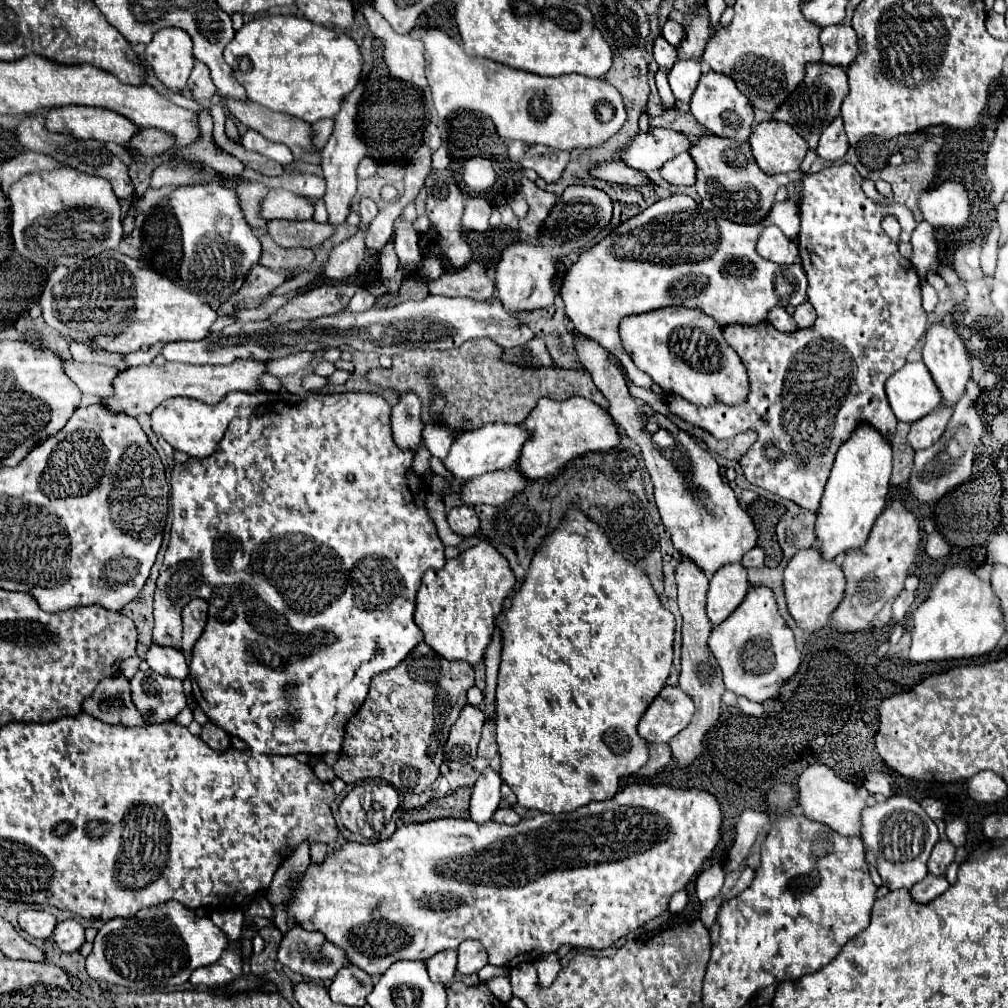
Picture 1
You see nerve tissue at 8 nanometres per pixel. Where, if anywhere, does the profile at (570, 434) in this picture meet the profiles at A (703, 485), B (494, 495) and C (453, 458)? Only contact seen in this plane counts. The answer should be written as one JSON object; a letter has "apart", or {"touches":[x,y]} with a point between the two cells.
{"A":{"touches":[610,415]},"B":{"touches":[523,474]},"C":{"touches":[523,443]}}

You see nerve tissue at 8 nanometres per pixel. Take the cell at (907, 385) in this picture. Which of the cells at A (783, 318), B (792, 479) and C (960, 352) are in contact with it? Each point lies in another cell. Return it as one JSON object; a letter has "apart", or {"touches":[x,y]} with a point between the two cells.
{"A":"apart","B":{"touches":[886,394]},"C":{"touches":[933,381]}}

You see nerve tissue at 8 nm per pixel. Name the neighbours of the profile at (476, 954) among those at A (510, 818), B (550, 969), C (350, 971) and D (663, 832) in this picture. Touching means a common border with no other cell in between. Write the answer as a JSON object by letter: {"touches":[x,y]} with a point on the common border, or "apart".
{"A":"apart","B":"apart","C":"apart","D":{"touches":[480,943]}}

